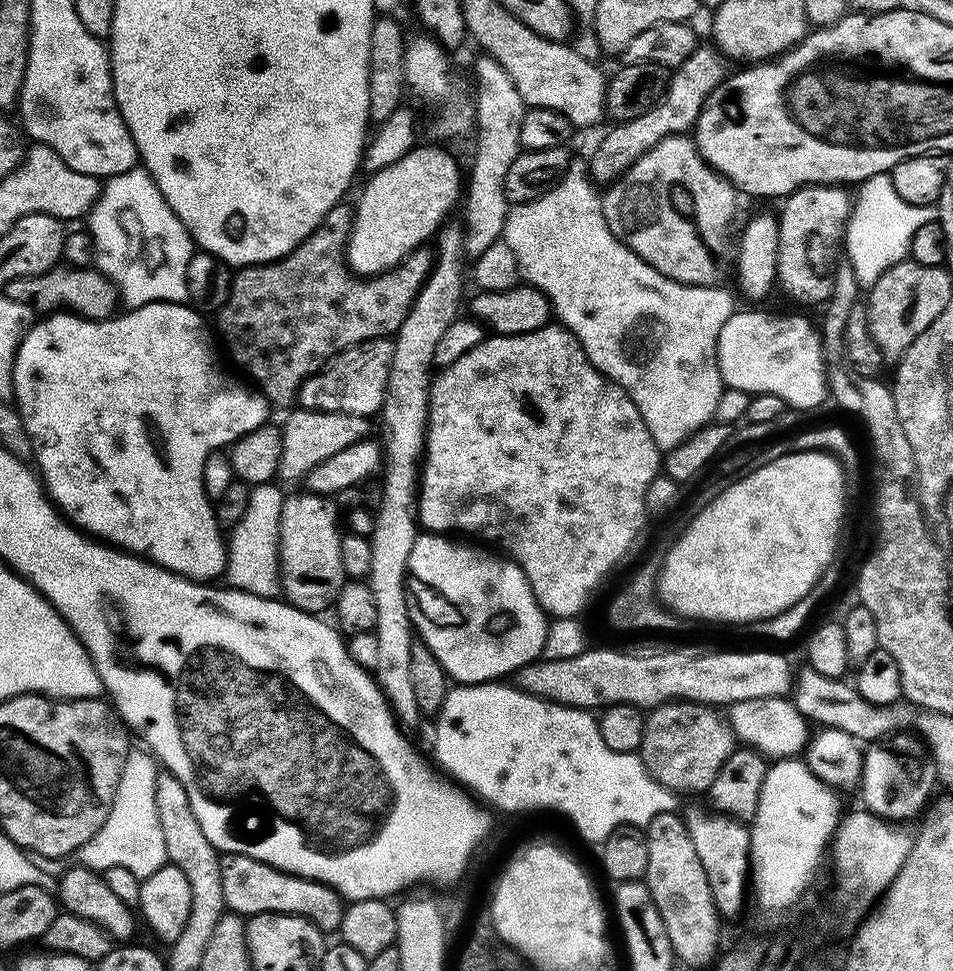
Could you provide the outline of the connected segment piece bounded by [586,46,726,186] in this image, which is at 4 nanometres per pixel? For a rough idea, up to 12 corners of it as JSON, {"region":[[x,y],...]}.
{"region":[[697,46],[663,96],[633,120],[613,123],[587,157],[607,186],[668,136],[696,127],[723,82],[726,57]]}

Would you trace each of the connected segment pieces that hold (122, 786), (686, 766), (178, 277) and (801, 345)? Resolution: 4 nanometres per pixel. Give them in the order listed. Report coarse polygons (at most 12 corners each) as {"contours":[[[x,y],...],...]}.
{"contours":[[[126,758],[102,830],[74,853],[101,874],[168,863],[154,806],[158,761]],[[693,700],[645,715],[640,761],[673,794],[707,793],[734,750]],[[143,167],[86,223],[129,309],[187,301],[194,241]],[[733,311],[725,387],[808,412],[827,401],[823,337],[804,316]]]}

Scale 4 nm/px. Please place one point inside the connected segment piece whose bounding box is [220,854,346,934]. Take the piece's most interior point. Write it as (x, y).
(249, 887)

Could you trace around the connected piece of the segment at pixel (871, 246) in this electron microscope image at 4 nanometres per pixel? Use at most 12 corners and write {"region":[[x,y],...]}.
{"region":[[859,185],[842,248],[860,285],[909,259],[931,207]]}

